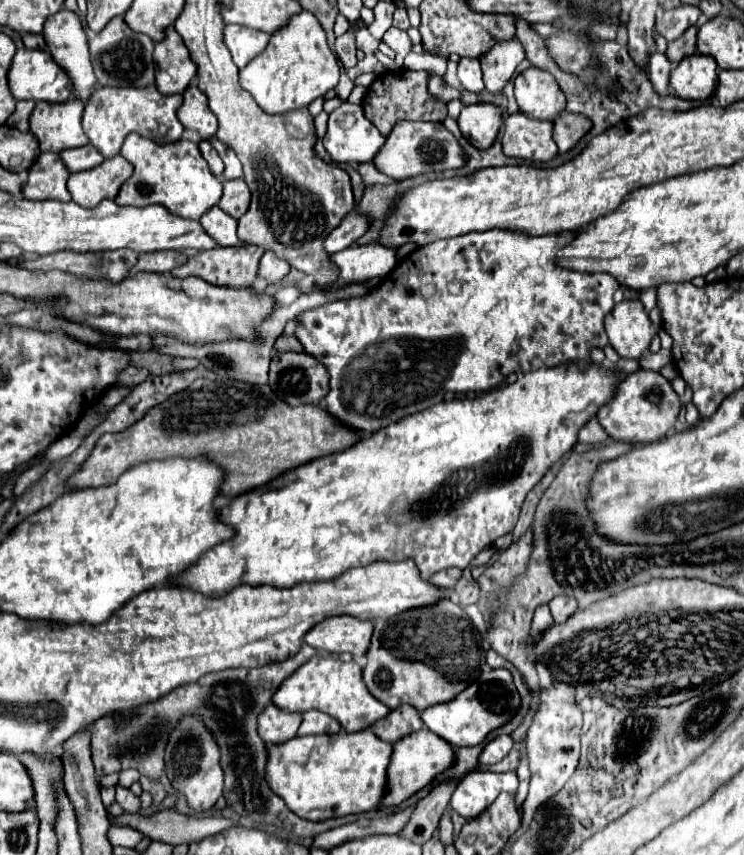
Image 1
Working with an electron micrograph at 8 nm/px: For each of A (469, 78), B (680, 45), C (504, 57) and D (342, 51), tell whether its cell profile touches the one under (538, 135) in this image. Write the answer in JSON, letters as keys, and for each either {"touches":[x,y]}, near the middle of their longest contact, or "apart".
{"A":"apart","B":"apart","C":"apart","D":"apart"}

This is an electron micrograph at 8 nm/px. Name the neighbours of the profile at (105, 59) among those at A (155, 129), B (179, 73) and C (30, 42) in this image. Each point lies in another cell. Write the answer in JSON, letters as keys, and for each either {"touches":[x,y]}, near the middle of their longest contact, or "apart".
{"A":{"touches":[126,86]},"B":{"touches":[154,62]},"C":"apart"}

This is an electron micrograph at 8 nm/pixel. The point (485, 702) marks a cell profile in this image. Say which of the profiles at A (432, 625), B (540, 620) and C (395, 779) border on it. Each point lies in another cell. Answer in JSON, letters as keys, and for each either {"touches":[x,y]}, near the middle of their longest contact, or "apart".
{"A":{"touches":[457,694]},"B":"apart","C":{"touches":[439,736]}}

